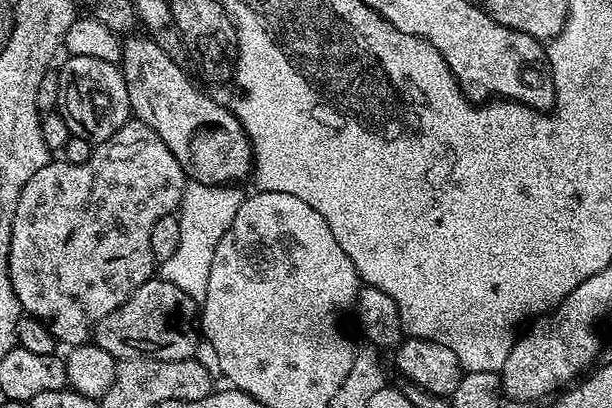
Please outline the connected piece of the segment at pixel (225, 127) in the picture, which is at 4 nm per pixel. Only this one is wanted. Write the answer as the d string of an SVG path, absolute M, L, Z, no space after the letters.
M129 35L121 42L121 59L119 68L127 83L129 108L136 120L142 121L179 159L181 168L185 170L190 182L198 181L201 187L229 187L232 181L241 181L253 171L253 144L243 131L239 119L233 114L228 104L220 105L213 97L208 97L187 74L181 70L181 61L167 55L163 47L159 47L148 35Z

